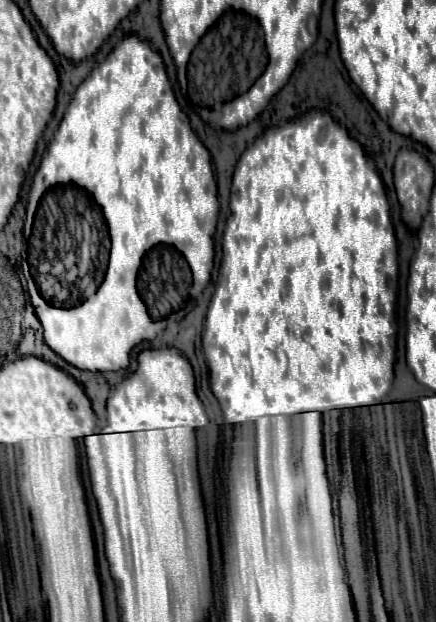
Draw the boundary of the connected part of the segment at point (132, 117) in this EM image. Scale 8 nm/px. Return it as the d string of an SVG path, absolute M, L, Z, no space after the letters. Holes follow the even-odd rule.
M137 33L125 35L75 91L65 117L43 155L29 193L21 268L27 280L30 301L45 329L45 343L77 369L117 371L129 367L131 349L141 341L151 341L165 327L163 321L151 319L143 301L153 299L155 309L165 319L175 313L175 299L181 301L181 297L185 297L187 305L189 296L198 299L209 283L215 257L213 235L217 213L217 181L211 155L199 141L189 117L173 95L161 53L157 53L149 41L139 39ZM57 183L75 183L93 195L103 209L111 241L103 283L71 311L51 307L39 297L27 263L27 241L37 207L49 187ZM159 243L179 249L173 253L173 275L185 279L183 295L175 293L177 289L171 287L167 293L161 293L161 287L155 287L155 281L145 279L143 275L137 279L143 255Z

